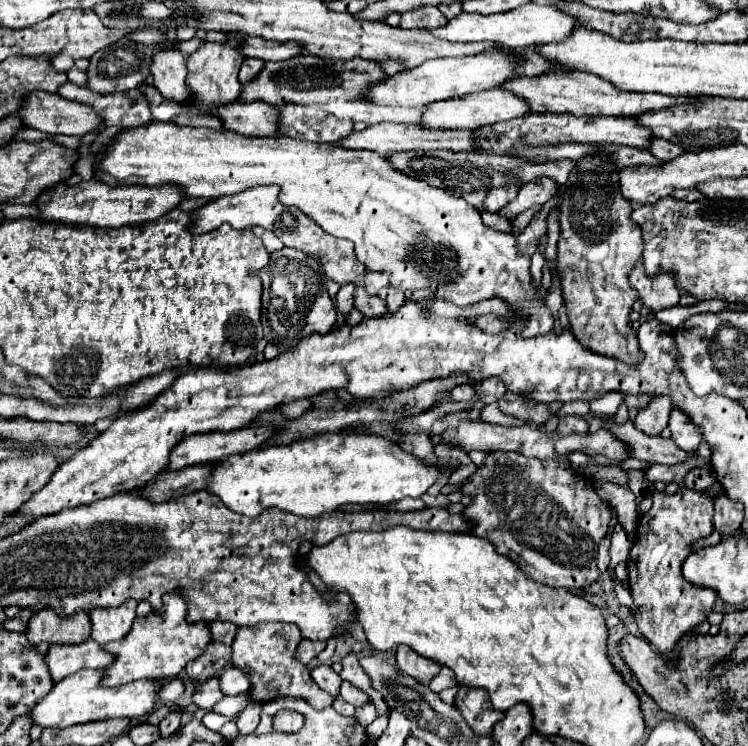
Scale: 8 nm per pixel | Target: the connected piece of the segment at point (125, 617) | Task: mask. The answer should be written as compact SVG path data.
M126 600L118 608L110 610L92 610L90 620L92 620L92 640L96 640L100 646L124 638L136 618L136 602Z

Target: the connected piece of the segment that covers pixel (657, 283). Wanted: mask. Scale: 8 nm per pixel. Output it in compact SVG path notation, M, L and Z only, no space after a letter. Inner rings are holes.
M638 262L630 272L630 286L638 292L642 306L652 312L672 308L680 300L680 292L674 284L674 274L658 274L656 278L648 278L642 262Z

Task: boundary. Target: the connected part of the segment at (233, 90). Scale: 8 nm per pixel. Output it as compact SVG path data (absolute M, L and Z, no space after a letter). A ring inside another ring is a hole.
M232 36L226 44L206 42L194 54L188 56L186 86L190 90L190 100L180 104L186 114L216 114L222 106L230 106L230 102L236 102L236 98L240 96L238 70L244 60L236 46L242 42L242 38L244 36Z

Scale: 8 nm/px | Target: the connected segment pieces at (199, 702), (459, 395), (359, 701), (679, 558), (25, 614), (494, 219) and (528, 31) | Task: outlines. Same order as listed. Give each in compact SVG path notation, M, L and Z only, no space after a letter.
M210 678L206 682L200 682L196 686L196 692L194 692L194 704L198 708L204 708L204 710L210 710L214 704L218 704L220 700L224 698L220 686L218 686L218 678Z
M472 384L456 386L454 390L450 390L450 396L452 396L452 400L456 400L456 402L462 402L462 400L470 400L470 398L474 398L474 388L472 388Z
M342 682L342 686L340 686L340 696L342 696L346 702L350 702L352 706L364 706L364 704L370 700L362 690L354 688L350 682Z
M680 488L674 496L654 492L652 502L652 508L642 514L638 522L636 542L628 558L628 586L634 600L630 614L642 636L648 642L656 642L656 652L670 654L684 634L708 620L716 602L714 590L692 586L682 576L682 562L690 554L690 544L698 538L710 536L714 530L714 500L694 490Z
M24 608L24 610L20 610L20 614L18 614L16 618L6 620L4 626L6 626L6 630L10 630L10 632L18 632L18 634L22 634L22 632L26 630L26 626L28 626L30 616L32 616L32 610L30 610L30 608Z
M482 210L482 220L484 220L490 228L500 230L500 232L506 232L506 230L510 228L510 222L508 222L508 220L502 220L500 216L494 216L492 212L486 212L486 210Z
M526 4L526 6L518 6L506 14L490 14L490 16L482 16L482 14L458 14L458 18L448 20L448 24L440 26L440 28L432 28L428 30L430 34L434 34L440 40L450 40L450 42L478 42L478 40L490 40L490 42L500 42L512 50L526 50L534 44L542 44L542 42L558 42L564 40L572 28L578 22L570 16L566 16L564 12L560 12L556 6L550 4Z

